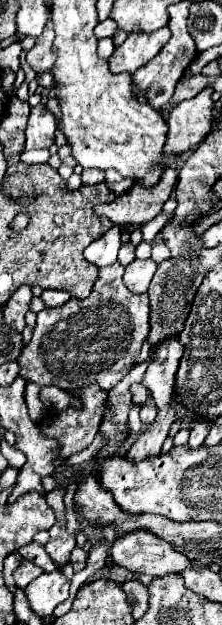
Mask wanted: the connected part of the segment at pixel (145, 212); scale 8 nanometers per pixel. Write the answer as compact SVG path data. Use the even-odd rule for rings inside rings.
M168 166L164 174L160 176L160 182L156 186L132 186L128 194L116 196L114 202L110 204L96 204L96 216L106 216L114 224L130 224L130 226L142 226L150 222L156 214L160 214L162 204L172 196L172 190L176 186L178 172Z

